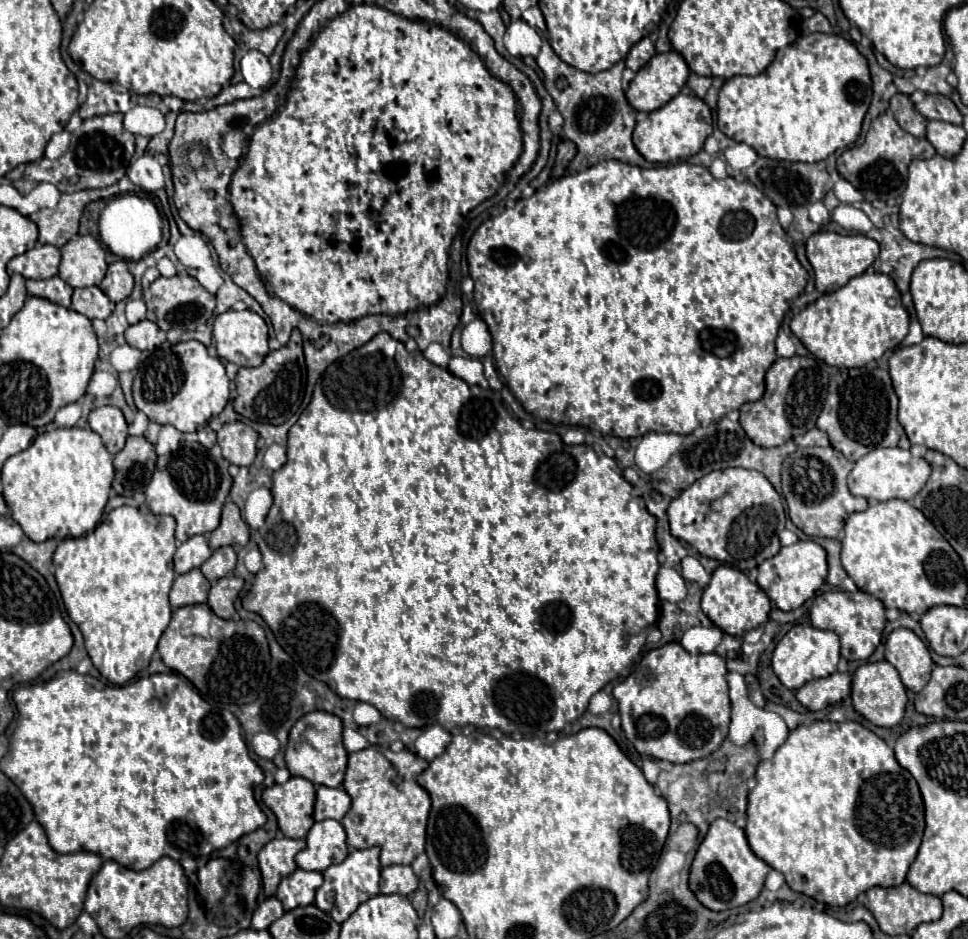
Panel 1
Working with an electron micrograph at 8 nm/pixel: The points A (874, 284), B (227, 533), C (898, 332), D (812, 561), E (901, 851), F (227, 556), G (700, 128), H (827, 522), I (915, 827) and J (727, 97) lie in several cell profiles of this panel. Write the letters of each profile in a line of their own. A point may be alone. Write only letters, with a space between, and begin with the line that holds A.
A C
B
D
E I
F
G
H
J

